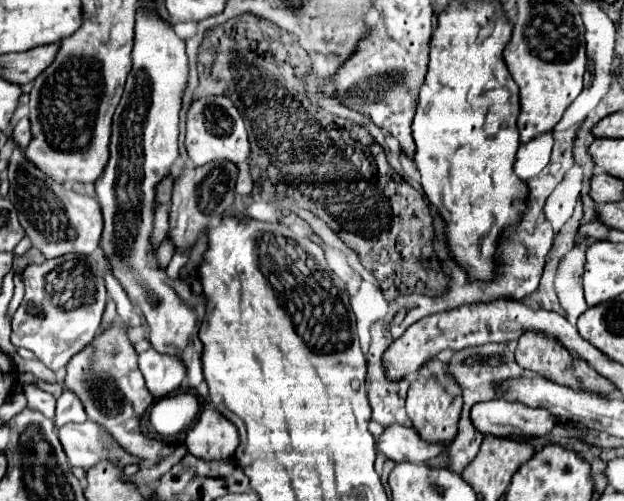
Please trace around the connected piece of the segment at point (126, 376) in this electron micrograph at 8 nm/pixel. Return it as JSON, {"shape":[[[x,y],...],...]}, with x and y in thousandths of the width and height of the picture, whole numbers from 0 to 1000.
{"shape":[[[176,653],[154,669],[138,697],[112,717],[103,760],[106,772],[128,792],[141,836],[170,852],[170,860],[202,904],[237,920],[240,928],[253,924],[253,904],[272,884],[224,864],[224,832],[247,804],[247,792],[231,768],[231,752],[221,737],[221,705],[205,681],[202,653]]]}

